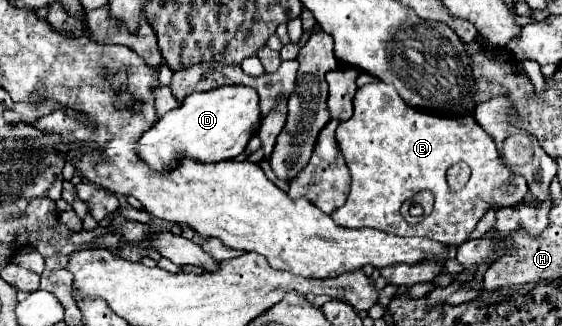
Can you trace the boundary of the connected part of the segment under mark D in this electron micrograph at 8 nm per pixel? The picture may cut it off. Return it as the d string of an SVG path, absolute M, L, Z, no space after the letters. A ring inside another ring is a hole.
M225 85L205 93L191 93L177 109L167 111L151 129L141 135L135 151L139 159L155 171L171 171L185 157L191 157L199 163L227 161L243 153L247 141L255 133L253 129L257 121L257 93L251 87Z

